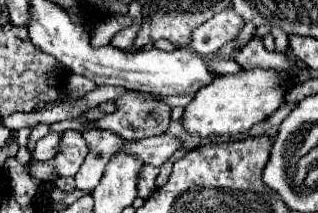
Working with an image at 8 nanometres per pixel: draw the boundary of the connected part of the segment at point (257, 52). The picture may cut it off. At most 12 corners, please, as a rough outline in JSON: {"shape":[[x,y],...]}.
{"shape":[[258,35],[236,49],[232,59],[242,69],[264,67],[298,73],[282,53],[264,49]]}

